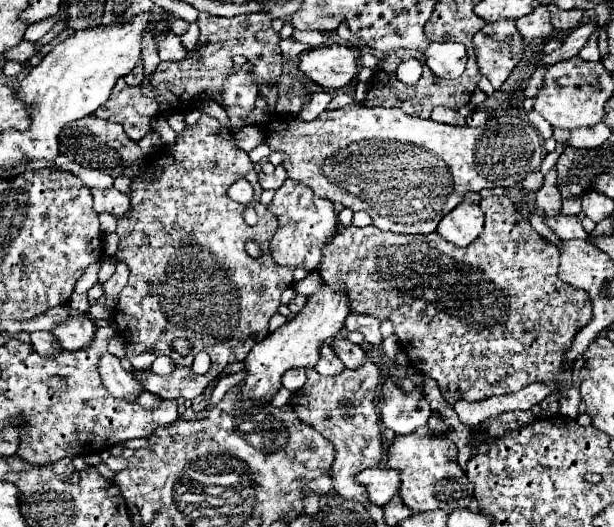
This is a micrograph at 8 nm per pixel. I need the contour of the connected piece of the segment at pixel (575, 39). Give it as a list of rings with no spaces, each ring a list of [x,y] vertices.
[[[586,23],[586,25],[580,25],[576,27],[562,43],[562,49],[550,53],[550,55],[544,55],[540,65],[552,65],[552,63],[558,63],[562,59],[570,59],[570,57],[576,57],[580,53],[580,49],[588,43],[590,35],[596,31],[596,23]]]

